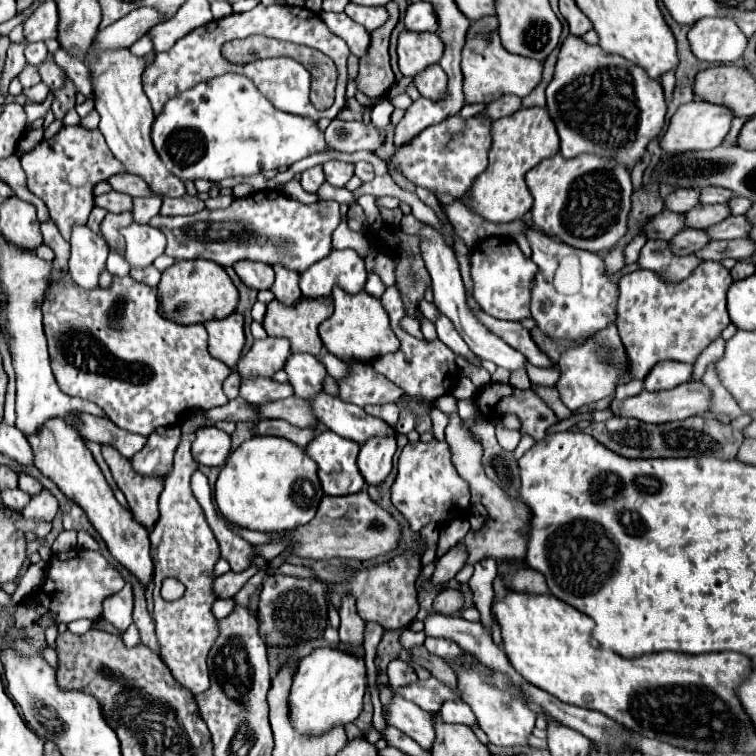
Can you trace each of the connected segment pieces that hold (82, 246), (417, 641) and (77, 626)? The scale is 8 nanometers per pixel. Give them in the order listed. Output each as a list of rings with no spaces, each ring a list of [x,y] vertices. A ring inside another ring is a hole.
[[[74,227],[70,245],[70,275],[74,283],[86,291],[98,289],[98,279],[106,269],[108,245],[88,227]]]
[[[404,629],[404,631],[400,633],[400,645],[402,645],[404,649],[412,649],[412,647],[420,647],[420,645],[424,643],[424,639],[426,639],[424,631],[420,631],[420,633],[412,633],[410,629]]]
[[[78,619],[68,624],[68,630],[77,635],[83,635],[94,626],[94,622],[89,619]]]

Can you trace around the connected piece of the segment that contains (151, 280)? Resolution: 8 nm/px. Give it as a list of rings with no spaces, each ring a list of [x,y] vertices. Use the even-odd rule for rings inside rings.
[[[150,265],[150,267],[142,269],[142,271],[140,269],[132,269],[130,277],[140,281],[140,283],[144,283],[144,285],[148,285],[148,287],[156,287],[160,283],[160,271],[154,265]]]

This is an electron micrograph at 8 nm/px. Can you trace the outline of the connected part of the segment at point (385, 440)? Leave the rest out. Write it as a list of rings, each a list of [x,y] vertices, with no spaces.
[[[376,435],[360,445],[358,467],[368,485],[378,485],[392,469],[392,455],[396,451],[396,439],[392,435]]]

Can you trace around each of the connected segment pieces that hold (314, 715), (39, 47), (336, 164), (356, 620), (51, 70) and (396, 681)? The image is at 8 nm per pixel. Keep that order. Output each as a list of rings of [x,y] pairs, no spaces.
[[[328,647],[316,649],[300,661],[294,673],[288,697],[290,723],[300,735],[320,737],[338,725],[352,723],[360,715],[364,691],[366,667],[362,659]]]
[[[28,43],[26,45],[26,61],[32,65],[40,65],[46,59],[48,47],[44,43]]]
[[[326,161],[324,163],[324,175],[326,181],[334,187],[344,187],[350,177],[354,175],[354,165],[352,163],[342,163],[342,161]]]
[[[350,595],[342,599],[340,619],[342,619],[342,623],[340,623],[340,641],[352,643],[354,647],[362,647],[362,643],[364,643],[364,625],[366,623],[358,617],[354,599]]]
[[[42,63],[38,69],[40,69],[40,75],[42,75],[42,81],[52,91],[64,87],[64,81],[68,79],[68,75],[66,75],[66,71],[60,65],[56,65],[56,63]]]
[[[394,659],[388,663],[388,669],[386,669],[386,675],[388,675],[388,681],[390,685],[398,687],[398,685],[408,685],[410,681],[416,681],[416,673],[410,665],[406,665],[404,661],[400,659]]]

